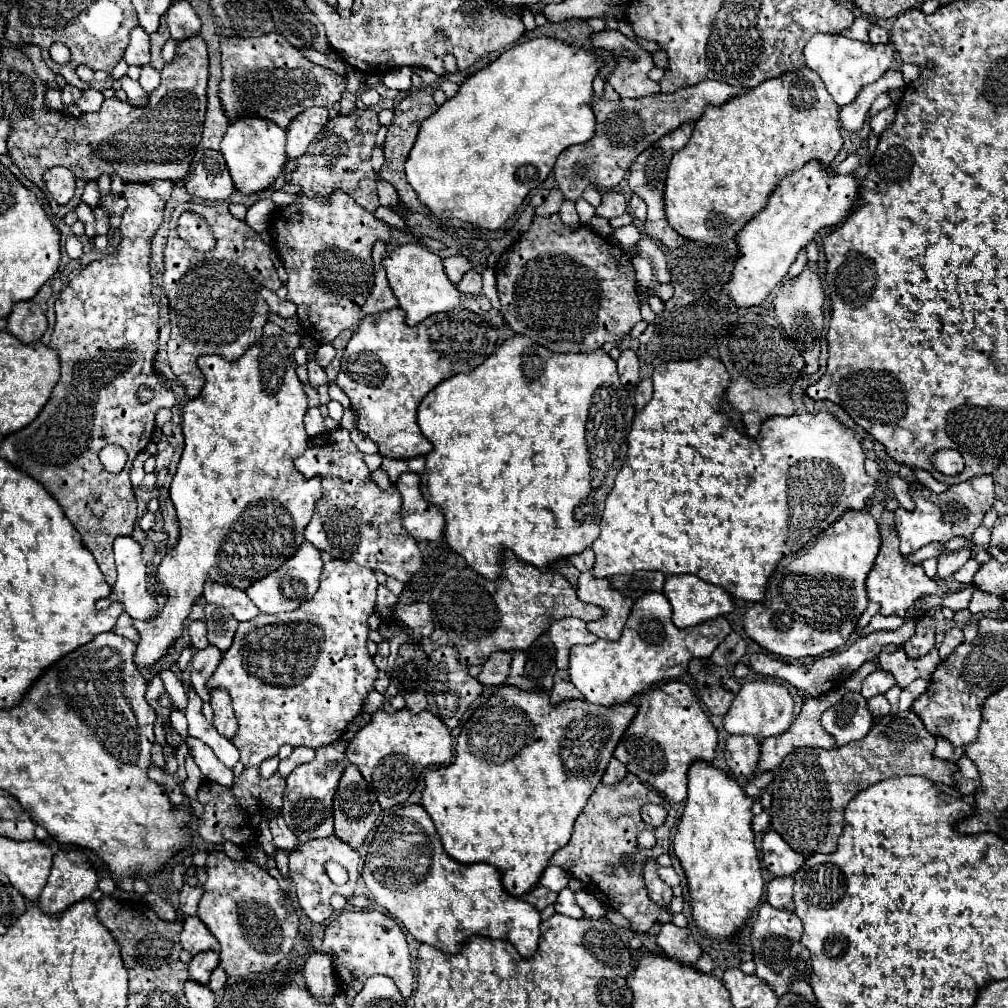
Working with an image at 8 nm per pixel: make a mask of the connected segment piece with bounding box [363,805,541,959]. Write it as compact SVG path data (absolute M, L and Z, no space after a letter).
M421 805L395 807L389 817L383 817L383 823L377 827L377 833L367 851L363 881L369 889L369 897L385 911L389 911L391 917L399 919L407 933L411 933L419 943L427 943L449 955L459 953L461 945L473 935L505 939L525 959L533 957L539 947L539 925L541 925L539 911L533 909L533 905L529 905L527 901L509 895L503 889L499 871L493 865L487 863L463 865L451 859L443 851L435 825Z

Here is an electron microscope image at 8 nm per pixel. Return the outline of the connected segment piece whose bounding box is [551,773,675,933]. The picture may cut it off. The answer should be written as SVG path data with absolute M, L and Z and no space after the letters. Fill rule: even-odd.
M627 773L619 785L599 783L595 787L585 809L575 821L575 831L573 831L571 841L553 855L551 863L565 869L571 877L579 879L583 883L583 889L591 893L597 901L601 901L603 905L627 917L631 921L633 931L645 933L657 921L661 911L647 897L647 887L643 881L643 865L647 859L657 859L661 853L669 851L669 835L671 835L673 825L675 825L675 809L657 791L653 791L649 785L643 785L643 781L637 775ZM647 803L657 803L667 809L669 817L663 827L651 827L643 823L639 809ZM643 829L655 831L657 845L653 849L647 849L647 851L637 849L637 835ZM623 855L631 855L635 859L635 867L631 871L619 865L619 859ZM607 867L613 867L613 871L609 873Z

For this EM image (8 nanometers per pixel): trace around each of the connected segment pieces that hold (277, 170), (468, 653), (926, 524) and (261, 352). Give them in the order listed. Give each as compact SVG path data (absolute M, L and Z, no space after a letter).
M243 117L241 121L235 121L227 127L219 151L225 157L237 191L241 191L243 195L253 195L273 187L289 159L285 151L285 135L287 133L273 121L259 117Z
M513 551L505 553L503 575L497 581L489 581L471 569L449 569L433 589L433 613L453 641L463 665L483 665L495 651L527 649L541 633L549 631L555 619L579 617L589 623L603 617L603 609L583 603L563 575L541 573L517 559Z
M979 475L965 483L949 487L949 491L937 495L927 487L921 487L913 493L915 511L897 509L895 511L895 527L901 539L901 553L911 555L923 545L929 543L947 543L953 537L965 537L969 545L973 545L973 533L981 525L983 515L991 509L995 497L993 497L993 477L991 475Z
M263 335L241 359L229 363L217 355L199 357L197 365L205 375L205 387L197 399L183 407L183 435L185 449L171 483L171 501L179 521L179 541L163 557L157 581L167 595L163 609L153 621L139 623L137 649L133 661L139 669L153 667L161 661L169 647L183 635L185 619L193 603L201 597L205 581L233 585L247 591L253 581L259 581L279 569L295 555L303 543L303 529L311 521L315 503L321 499L321 479L305 479L293 465L307 449L309 437L305 433L303 417L307 411L307 395L295 373L293 353L299 347L301 335Z

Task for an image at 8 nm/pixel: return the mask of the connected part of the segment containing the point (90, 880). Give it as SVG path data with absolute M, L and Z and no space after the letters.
M57 851L49 881L37 901L47 915L59 915L73 903L87 899L97 889L97 873L83 851Z

